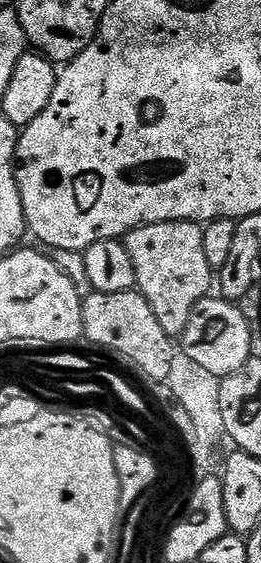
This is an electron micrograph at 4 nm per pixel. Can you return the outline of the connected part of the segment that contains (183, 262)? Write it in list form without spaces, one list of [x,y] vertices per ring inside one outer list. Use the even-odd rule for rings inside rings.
[[[180,219],[137,227],[123,239],[135,265],[136,290],[141,292],[147,305],[151,305],[163,333],[174,337],[179,337],[187,329],[187,321],[191,321],[195,305],[199,305],[199,301],[215,287],[215,273],[211,265],[207,265],[203,250],[204,232],[202,224]]]

